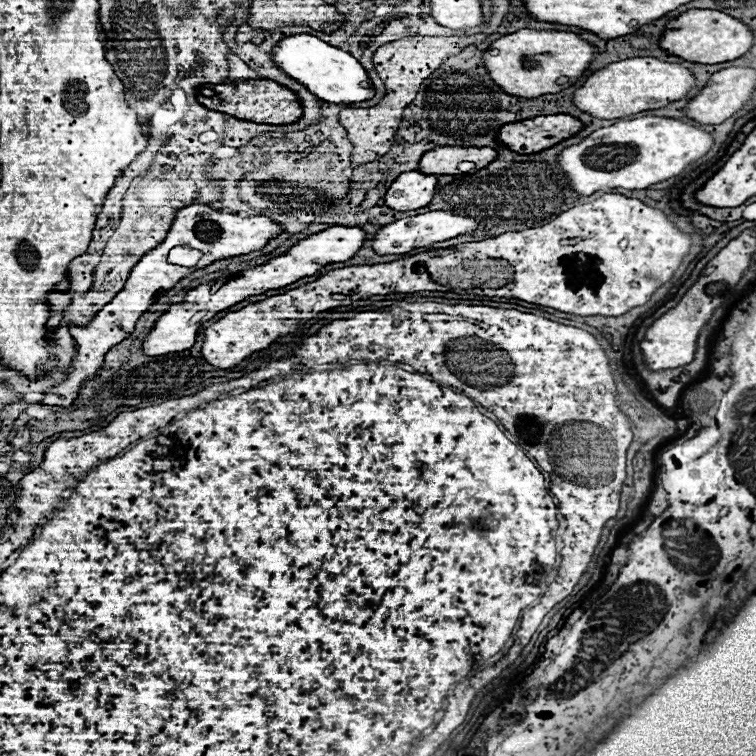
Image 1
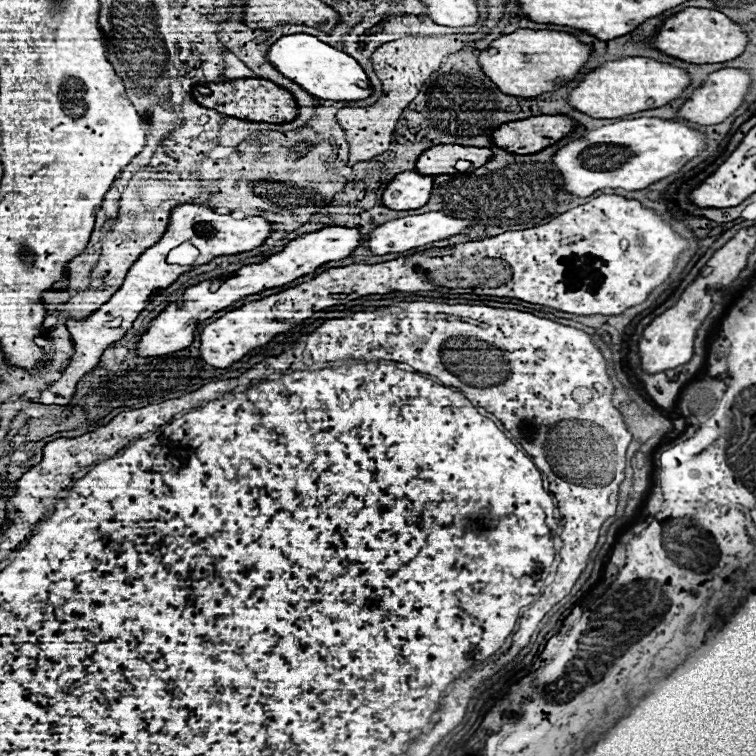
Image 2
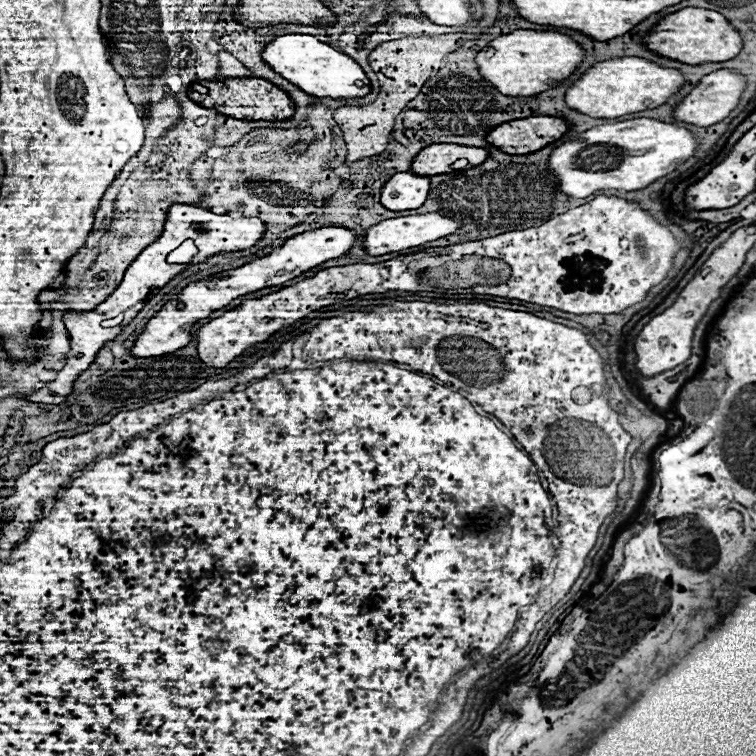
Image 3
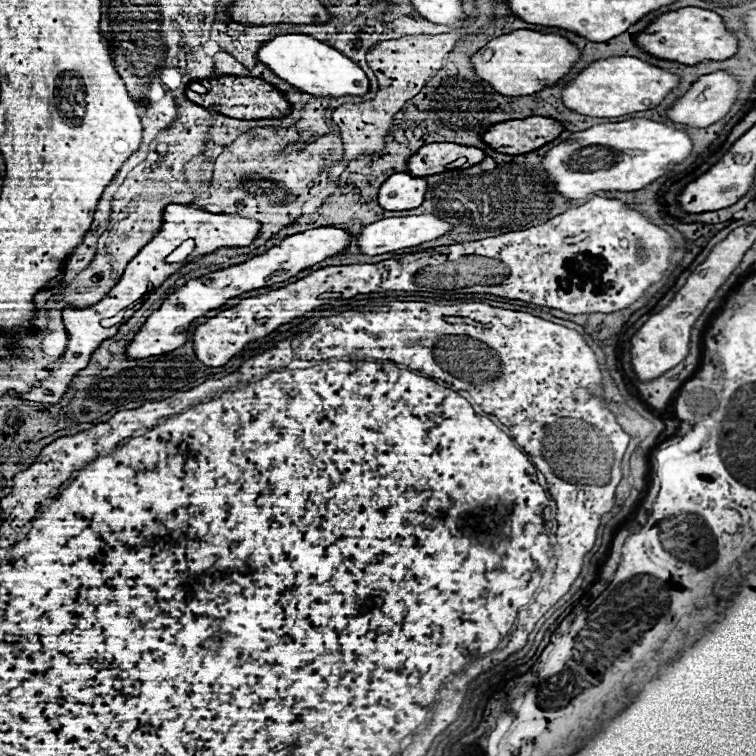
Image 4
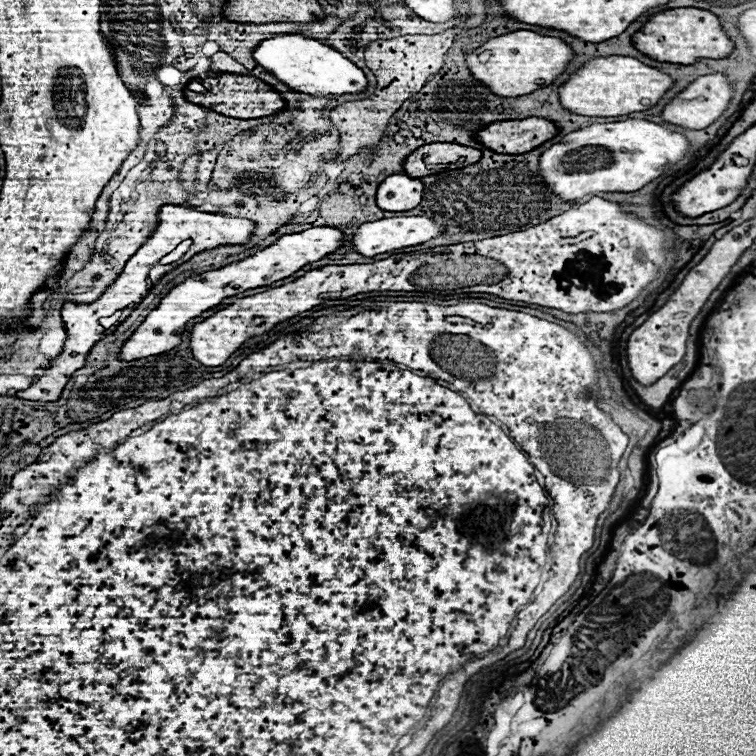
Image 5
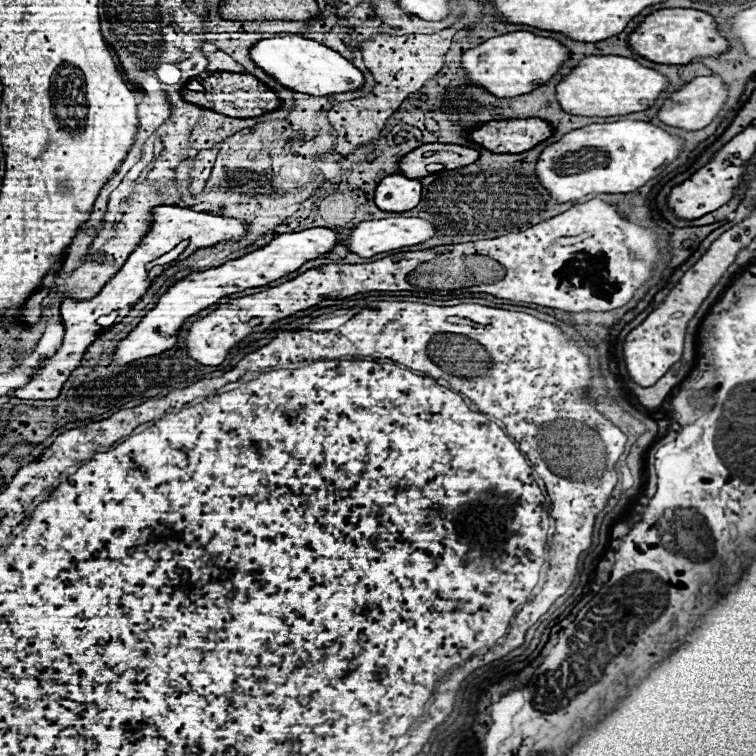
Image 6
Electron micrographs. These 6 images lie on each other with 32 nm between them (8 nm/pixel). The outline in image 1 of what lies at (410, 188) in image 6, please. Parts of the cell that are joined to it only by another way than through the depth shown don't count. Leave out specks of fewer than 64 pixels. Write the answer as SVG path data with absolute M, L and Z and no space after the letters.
M418 170L402 172L386 190L384 202L388 208L398 212L418 210L430 202L434 188L436 188L434 174L420 174Z

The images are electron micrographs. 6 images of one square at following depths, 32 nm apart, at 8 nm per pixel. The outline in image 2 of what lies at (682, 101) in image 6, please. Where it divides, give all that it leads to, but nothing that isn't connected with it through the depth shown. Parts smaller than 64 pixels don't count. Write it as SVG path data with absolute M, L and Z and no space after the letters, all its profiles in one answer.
M724 68L724 70L716 70L712 74L706 76L704 84L698 86L690 98L686 98L686 102L680 106L678 116L700 124L700 126L712 126L712 124L720 124L722 120L726 120L744 100L746 92L750 88L750 74L738 68Z

